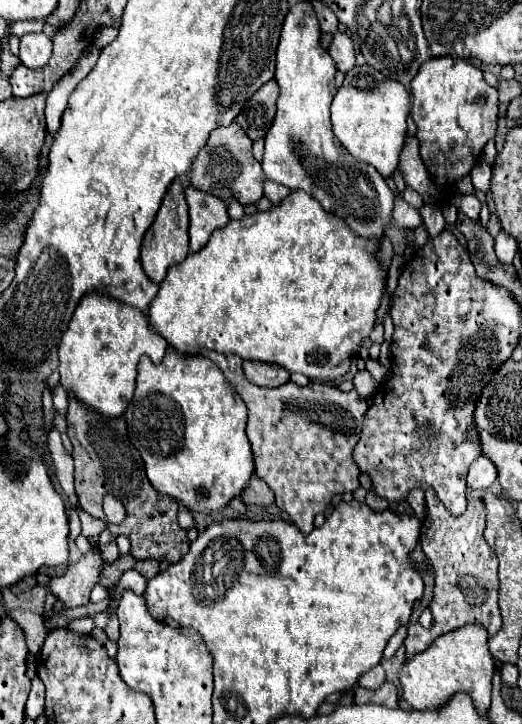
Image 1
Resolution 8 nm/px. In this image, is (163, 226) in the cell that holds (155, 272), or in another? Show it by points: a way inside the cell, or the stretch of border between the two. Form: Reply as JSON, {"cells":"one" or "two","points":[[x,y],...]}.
{"cells":"one","points":[[160,249]]}

